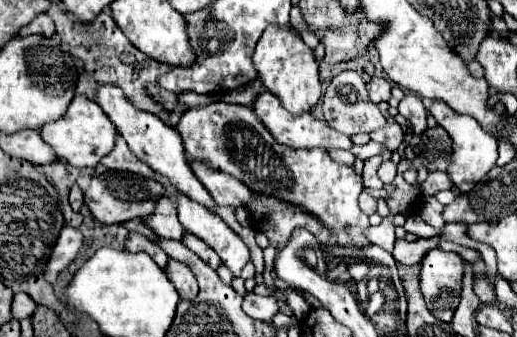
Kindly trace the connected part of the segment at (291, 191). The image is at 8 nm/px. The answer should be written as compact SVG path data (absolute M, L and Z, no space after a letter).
M224 102L186 110L180 118L180 138L190 160L208 162L212 168L242 180L252 192L302 206L336 234L340 246L368 244L364 236L364 230L370 226L368 216L358 206L358 196L364 188L362 178L354 172L354 166L334 162L326 150L296 150L282 146L250 108Z

